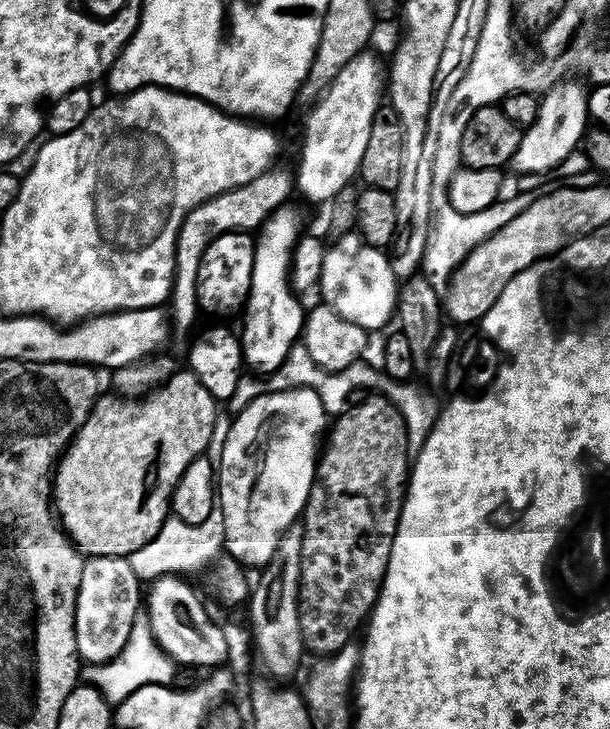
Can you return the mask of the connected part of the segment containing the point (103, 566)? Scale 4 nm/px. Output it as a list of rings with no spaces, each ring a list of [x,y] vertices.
[[[105,556],[91,557],[85,561],[75,612],[75,638],[78,639],[81,661],[87,665],[99,666],[113,662],[130,640],[135,620],[142,610],[142,578],[132,563],[127,557],[116,559]]]

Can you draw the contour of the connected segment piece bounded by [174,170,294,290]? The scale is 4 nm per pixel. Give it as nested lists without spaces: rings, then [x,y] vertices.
[[[265,170],[254,182],[250,182],[241,188],[230,190],[213,200],[207,200],[188,213],[184,220],[184,225],[180,231],[180,237],[176,243],[176,276],[174,284],[177,289],[195,289],[198,270],[206,250],[217,238],[224,236],[228,232],[255,233],[264,227],[278,209],[285,207],[289,203],[290,192],[294,190],[294,180],[284,172],[271,172]]]

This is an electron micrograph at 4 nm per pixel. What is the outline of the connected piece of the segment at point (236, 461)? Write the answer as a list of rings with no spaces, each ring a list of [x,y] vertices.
[[[302,387],[260,396],[232,421],[232,429],[220,452],[220,464],[218,460],[218,512],[222,517],[222,544],[225,549],[228,547],[227,555],[244,568],[263,570],[274,558],[279,540],[289,531],[287,528],[304,515],[304,507],[316,481],[322,437],[330,428],[330,415],[324,409],[319,393],[313,388]]]

